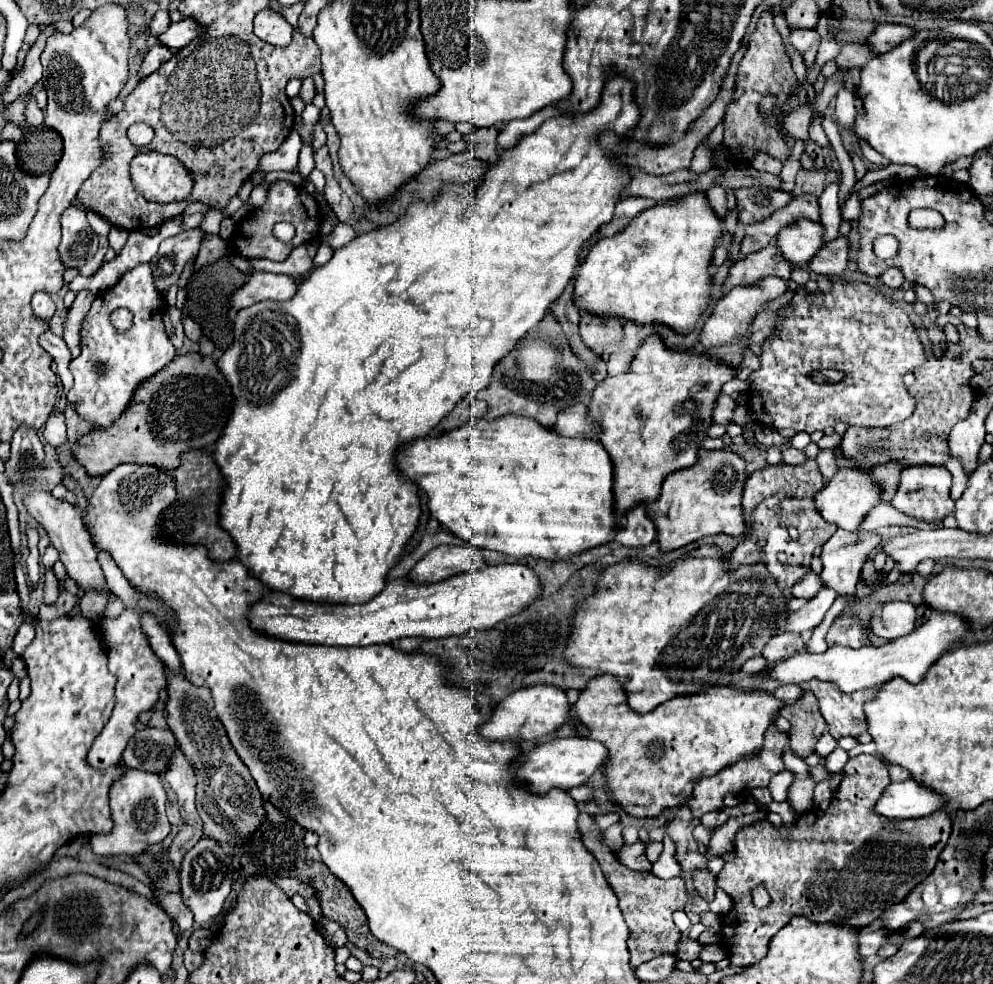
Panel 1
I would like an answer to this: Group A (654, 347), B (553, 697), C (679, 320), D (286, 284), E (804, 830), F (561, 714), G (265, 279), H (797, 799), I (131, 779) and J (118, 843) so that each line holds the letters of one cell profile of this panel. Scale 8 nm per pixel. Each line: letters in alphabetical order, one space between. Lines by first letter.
A
B F
C
D G
E
H
I J

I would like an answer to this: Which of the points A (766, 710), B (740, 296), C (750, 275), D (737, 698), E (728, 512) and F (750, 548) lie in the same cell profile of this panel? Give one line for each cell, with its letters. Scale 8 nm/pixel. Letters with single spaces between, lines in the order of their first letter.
A D
B
C
E
F

